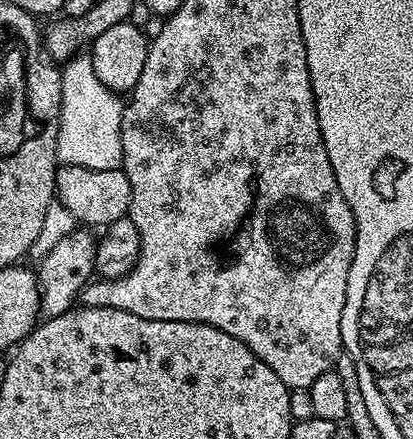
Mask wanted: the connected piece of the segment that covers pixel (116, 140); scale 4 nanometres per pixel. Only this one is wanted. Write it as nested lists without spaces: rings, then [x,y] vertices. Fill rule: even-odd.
[[[78,53],[61,67],[61,116],[57,134],[57,162],[83,169],[118,169],[123,161],[121,122],[125,103],[118,92],[107,89],[95,73],[88,54]]]

